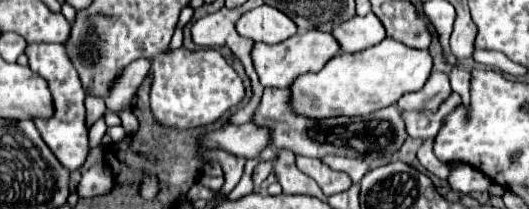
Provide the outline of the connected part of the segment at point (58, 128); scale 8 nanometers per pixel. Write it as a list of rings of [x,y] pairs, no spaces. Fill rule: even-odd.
[[[28,44],[24,54],[28,56],[30,70],[40,74],[48,82],[54,102],[54,114],[50,118],[34,118],[32,122],[36,124],[42,140],[50,146],[58,162],[62,162],[66,170],[74,172],[84,166],[88,156],[88,130],[84,124],[84,90],[78,72],[74,70],[74,66],[70,66],[70,58],[66,58],[66,50],[62,50],[62,44]]]

